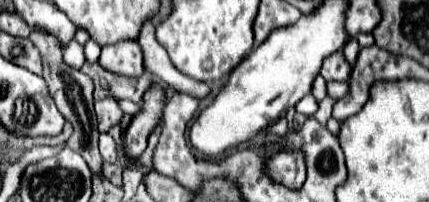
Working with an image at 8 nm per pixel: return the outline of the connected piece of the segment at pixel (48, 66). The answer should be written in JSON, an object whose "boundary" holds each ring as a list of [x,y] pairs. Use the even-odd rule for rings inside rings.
{"boundary":[[[31,29],[29,39],[35,41],[35,47],[41,51],[43,79],[49,85],[49,93],[51,93],[55,105],[65,115],[65,119],[73,123],[75,131],[69,137],[69,141],[65,143],[65,147],[81,153],[81,157],[87,161],[87,165],[93,171],[101,171],[103,159],[101,159],[99,149],[97,149],[99,131],[97,131],[97,121],[95,121],[95,111],[93,111],[93,89],[95,89],[95,85],[93,85],[91,77],[85,77],[83,71],[73,69],[63,61],[63,45],[59,45],[59,41],[55,41],[55,37],[51,37],[51,33],[39,33],[39,29]]]}

